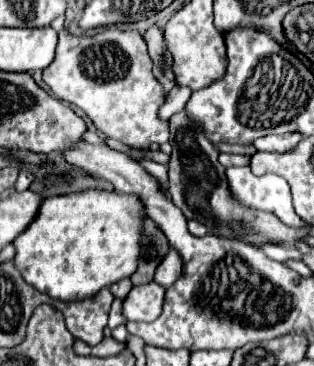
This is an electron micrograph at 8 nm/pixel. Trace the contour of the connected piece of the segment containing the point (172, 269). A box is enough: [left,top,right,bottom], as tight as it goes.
[154,250,182,288]

